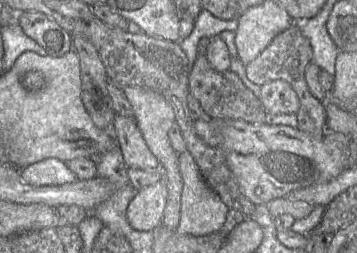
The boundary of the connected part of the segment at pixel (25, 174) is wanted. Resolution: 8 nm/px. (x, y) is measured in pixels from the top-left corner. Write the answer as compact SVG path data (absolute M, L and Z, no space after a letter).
M46 158L19 170L20 179L32 186L63 185L78 179L64 161L56 158Z

